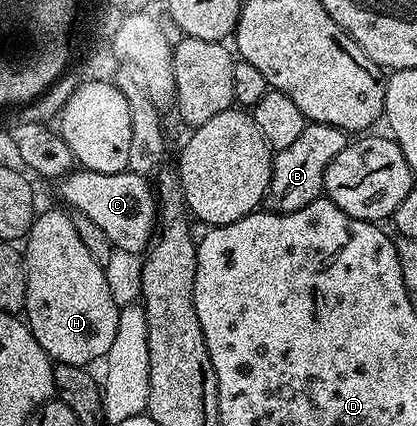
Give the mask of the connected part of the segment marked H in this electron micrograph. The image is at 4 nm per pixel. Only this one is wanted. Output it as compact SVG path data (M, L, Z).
M48 210L45 214L44 211L37 213L32 219L32 227L28 229L23 239L26 304L22 314L34 340L38 340L38 344L47 352L53 363L87 367L95 358L103 359L108 353L108 349L114 342L115 329L118 328L121 307L116 304L114 296L111 295L104 275L104 267L98 264L98 260L94 260L94 256L90 256L86 244L82 244L82 239L78 236L78 228L74 228L72 223L71 213L60 210Z

